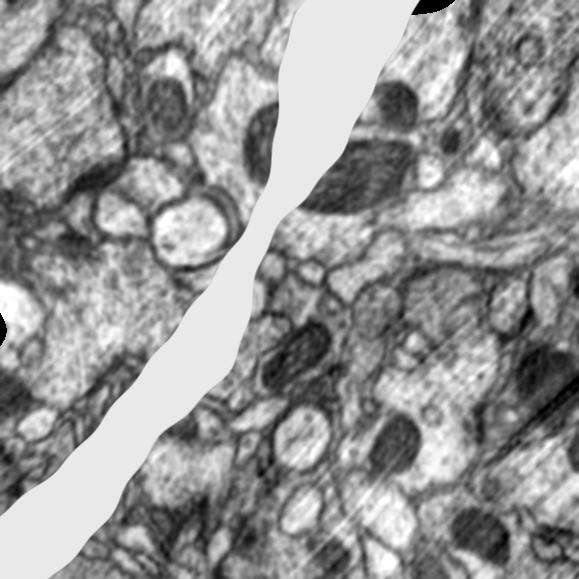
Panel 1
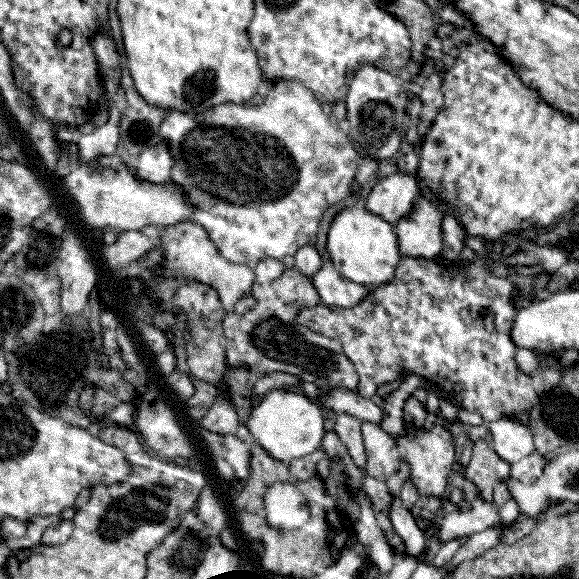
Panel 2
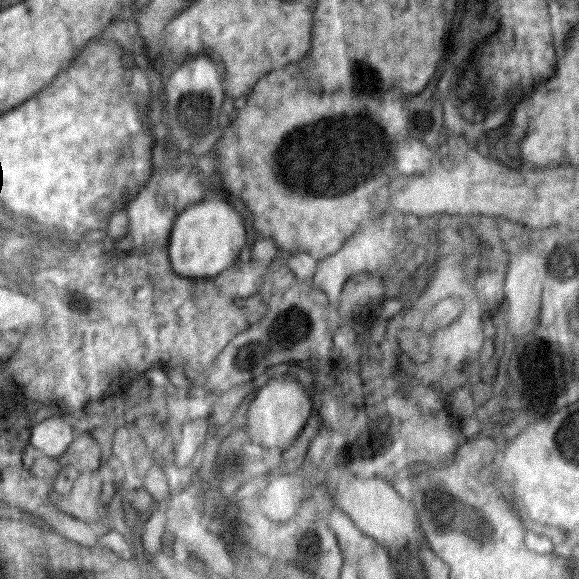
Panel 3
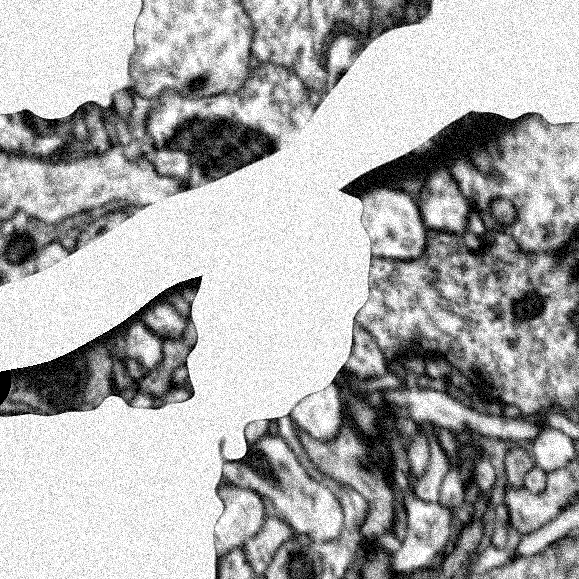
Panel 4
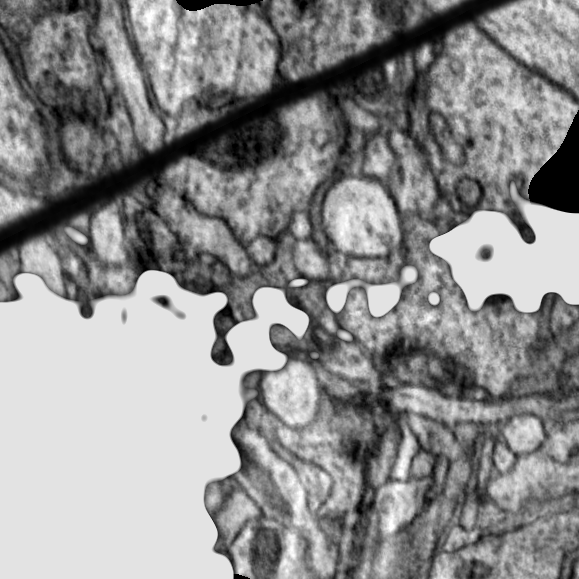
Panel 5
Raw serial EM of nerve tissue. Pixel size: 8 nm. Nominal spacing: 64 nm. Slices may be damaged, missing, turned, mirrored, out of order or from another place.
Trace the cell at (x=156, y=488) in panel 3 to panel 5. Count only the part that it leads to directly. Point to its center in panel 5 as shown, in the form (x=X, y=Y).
(x=424, y=463)

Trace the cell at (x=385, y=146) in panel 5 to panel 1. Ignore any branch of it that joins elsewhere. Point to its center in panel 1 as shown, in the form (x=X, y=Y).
(x=146, y=183)

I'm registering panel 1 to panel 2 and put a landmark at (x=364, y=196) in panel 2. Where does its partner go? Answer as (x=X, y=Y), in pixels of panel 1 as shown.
(x=188, y=180)

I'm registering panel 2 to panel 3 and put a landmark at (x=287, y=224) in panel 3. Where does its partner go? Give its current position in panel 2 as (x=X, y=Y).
(x=280, y=230)

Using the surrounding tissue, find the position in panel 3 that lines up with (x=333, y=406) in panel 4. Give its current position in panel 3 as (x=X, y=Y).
(x=259, y=416)

